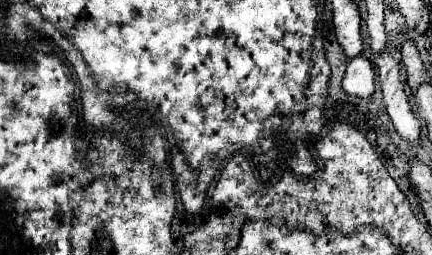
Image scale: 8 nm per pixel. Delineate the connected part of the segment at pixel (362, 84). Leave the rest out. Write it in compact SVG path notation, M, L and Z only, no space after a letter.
M357 56L349 62L341 86L349 96L368 98L375 92L373 76L375 76L375 70L371 62Z

